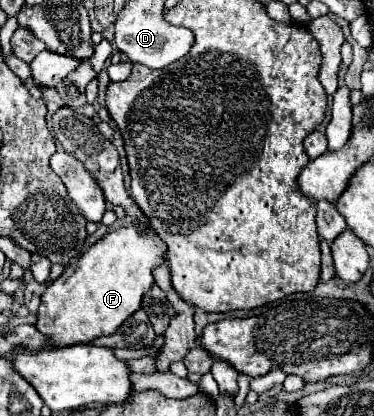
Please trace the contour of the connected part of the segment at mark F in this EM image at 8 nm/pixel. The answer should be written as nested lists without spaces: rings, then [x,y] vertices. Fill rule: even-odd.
[[[134,223],[106,233],[78,259],[76,267],[70,263],[66,271],[46,287],[36,319],[38,331],[50,335],[50,345],[54,347],[90,343],[94,337],[112,335],[122,321],[142,307],[142,297],[154,285],[154,267],[166,261],[166,243],[152,227]]]

